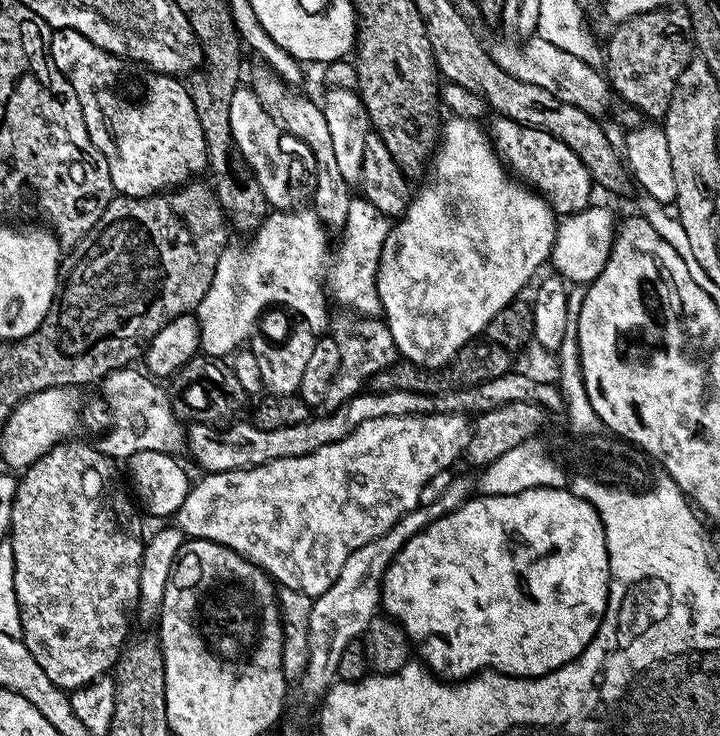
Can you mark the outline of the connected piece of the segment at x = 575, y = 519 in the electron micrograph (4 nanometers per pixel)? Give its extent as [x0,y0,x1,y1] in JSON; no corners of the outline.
[380,487,608,682]

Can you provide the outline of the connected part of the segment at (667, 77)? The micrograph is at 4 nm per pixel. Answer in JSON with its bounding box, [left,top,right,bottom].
[606,6,694,118]

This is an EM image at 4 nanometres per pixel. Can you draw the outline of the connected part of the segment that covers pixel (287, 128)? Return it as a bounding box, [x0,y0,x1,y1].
[254,74,353,230]

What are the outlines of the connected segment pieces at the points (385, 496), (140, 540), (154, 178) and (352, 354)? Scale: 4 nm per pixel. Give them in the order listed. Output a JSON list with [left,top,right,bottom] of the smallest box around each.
[[174,412,472,598],[10,438,146,690],[50,28,208,196],[322,315,398,413]]

